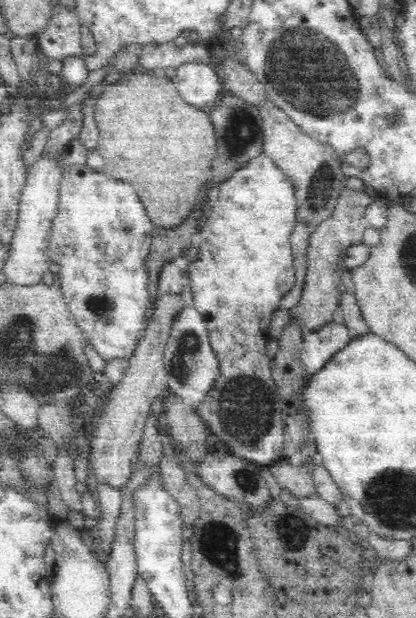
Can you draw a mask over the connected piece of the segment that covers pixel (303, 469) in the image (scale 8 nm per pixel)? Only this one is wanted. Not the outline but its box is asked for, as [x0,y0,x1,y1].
[266,457,316,499]

